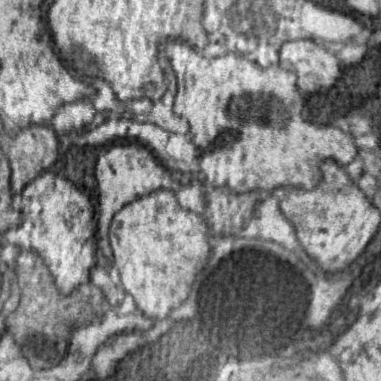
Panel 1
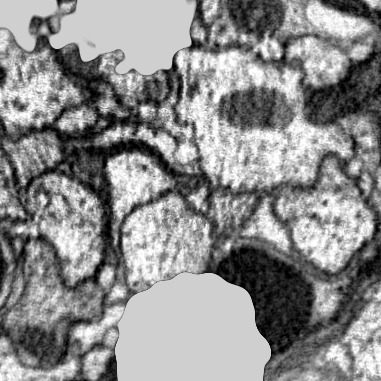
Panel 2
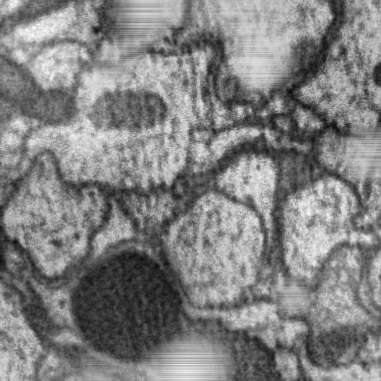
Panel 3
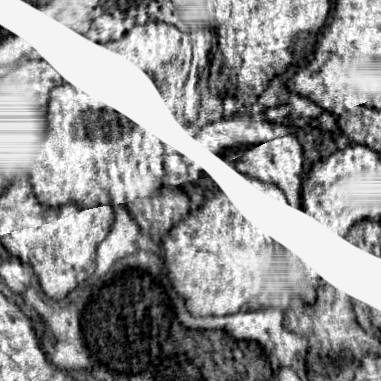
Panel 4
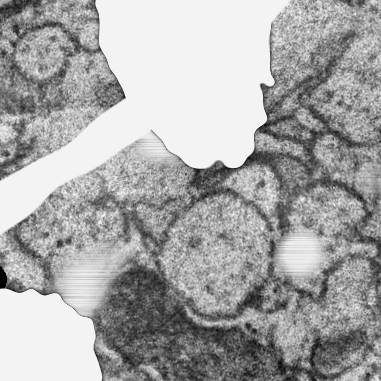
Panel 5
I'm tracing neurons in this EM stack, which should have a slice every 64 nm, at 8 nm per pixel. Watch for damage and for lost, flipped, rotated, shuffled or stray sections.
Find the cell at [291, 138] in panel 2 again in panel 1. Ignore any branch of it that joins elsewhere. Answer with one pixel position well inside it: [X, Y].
[276, 147]

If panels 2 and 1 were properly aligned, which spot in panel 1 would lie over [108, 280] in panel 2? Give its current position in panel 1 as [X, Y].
[103, 281]

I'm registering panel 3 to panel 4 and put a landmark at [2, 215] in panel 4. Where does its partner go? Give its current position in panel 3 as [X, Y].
[25, 190]

